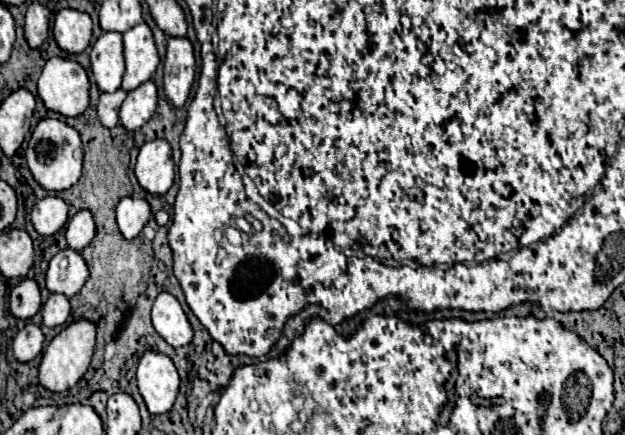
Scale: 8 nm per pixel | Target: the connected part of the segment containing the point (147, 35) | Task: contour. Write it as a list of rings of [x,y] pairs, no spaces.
[[[138,23],[136,27],[124,33],[124,57],[126,57],[126,75],[122,81],[124,91],[132,91],[138,85],[152,79],[160,57],[154,45],[152,31],[146,23]]]

